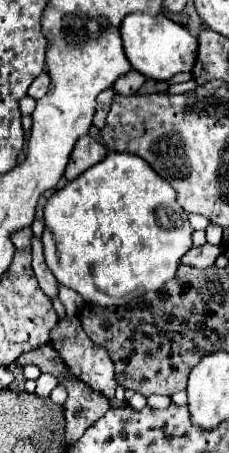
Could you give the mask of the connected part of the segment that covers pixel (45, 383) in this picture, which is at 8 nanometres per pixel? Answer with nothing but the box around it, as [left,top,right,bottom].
[37,373,59,397]

